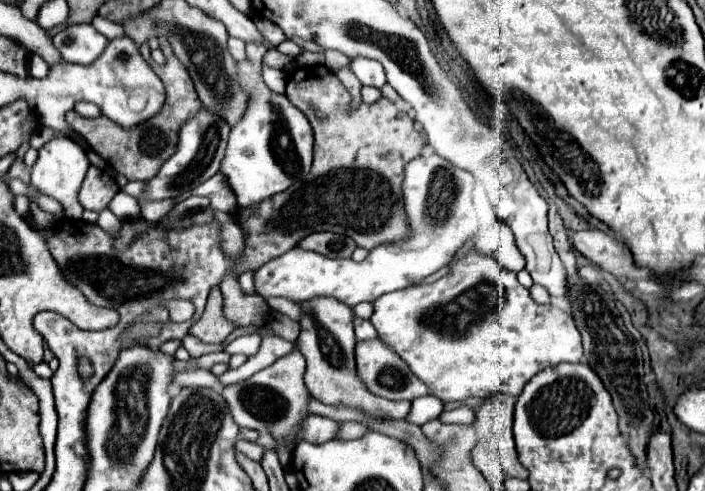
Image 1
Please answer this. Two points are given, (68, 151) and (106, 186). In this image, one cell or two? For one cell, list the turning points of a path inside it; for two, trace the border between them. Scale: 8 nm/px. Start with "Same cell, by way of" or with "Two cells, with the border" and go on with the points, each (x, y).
Two cells, with the border (85, 207), (80, 203), (78, 195), (90, 165)

